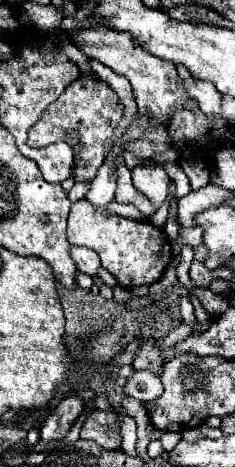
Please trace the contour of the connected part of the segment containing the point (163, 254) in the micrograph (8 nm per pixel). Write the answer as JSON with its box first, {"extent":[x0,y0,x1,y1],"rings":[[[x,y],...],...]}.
{"extent":[67,200,171,288],"rings":[[[79,200],[71,206],[67,220],[67,238],[73,246],[93,248],[105,270],[109,270],[123,288],[133,288],[141,284],[153,284],[161,280],[167,264],[171,262],[171,244],[161,228],[153,224],[123,218],[117,214],[109,214],[107,208],[91,206],[87,200]]]}

